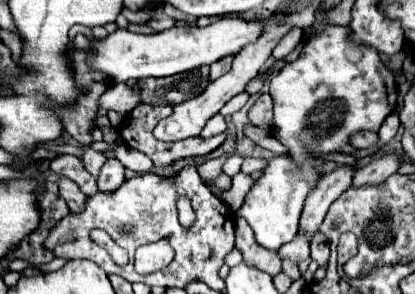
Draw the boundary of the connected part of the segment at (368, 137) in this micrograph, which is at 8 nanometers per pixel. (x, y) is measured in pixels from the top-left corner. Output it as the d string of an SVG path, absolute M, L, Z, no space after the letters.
M363 131L363 133L355 133L355 135L351 135L351 139L349 139L349 143L353 145L353 147L357 147L357 149L365 149L365 147L373 147L373 145L377 145L377 133L371 133L371 131Z

